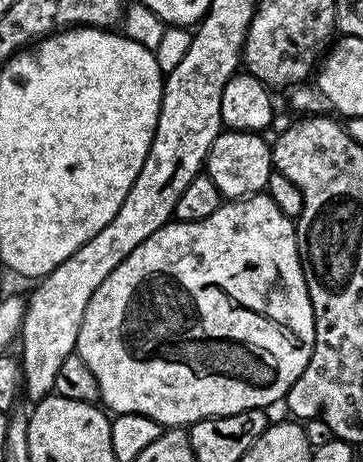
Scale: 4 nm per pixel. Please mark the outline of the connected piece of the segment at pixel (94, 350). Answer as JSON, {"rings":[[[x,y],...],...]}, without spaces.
{"rings":[[[258,194],[222,203],[219,208],[215,209],[212,216],[204,217],[202,220],[177,220],[176,222],[167,223],[159,230],[155,230],[155,234],[151,234],[151,238],[147,238],[139,246],[135,246],[135,250],[131,250],[131,254],[127,254],[127,258],[123,262],[119,262],[119,266],[115,266],[115,270],[111,270],[111,274],[107,274],[107,278],[103,278],[99,290],[95,290],[95,294],[91,294],[91,302],[87,302],[87,314],[83,314],[83,326],[79,326],[75,352],[76,355],[83,358],[83,362],[87,362],[91,374],[95,374],[95,382],[99,382],[100,403],[110,413],[143,414],[166,429],[171,429],[188,426],[212,416],[230,416],[231,414],[239,414],[243,410],[251,410],[252,408],[268,409],[270,407],[269,404],[275,403],[276,400],[277,403],[284,401],[285,395],[291,390],[291,386],[297,381],[299,374],[303,374],[303,370],[311,358],[311,350],[314,346],[315,318],[313,317],[313,307],[311,306],[311,298],[307,290],[307,282],[305,281],[305,267],[301,265],[301,252],[297,248],[297,230],[294,221],[290,217],[285,216],[283,210],[279,210],[279,206],[275,206],[275,202],[268,194]]]}

